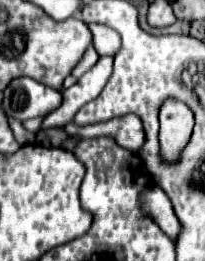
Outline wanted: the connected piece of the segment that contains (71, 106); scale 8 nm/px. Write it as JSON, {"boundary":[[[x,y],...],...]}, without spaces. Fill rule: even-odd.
{"boundary":[[[101,56],[99,62],[79,78],[77,84],[63,90],[63,104],[45,116],[41,128],[49,130],[69,124],[81,106],[99,96],[99,92],[103,90],[103,86],[111,76],[111,70],[113,70],[113,56]]]}

